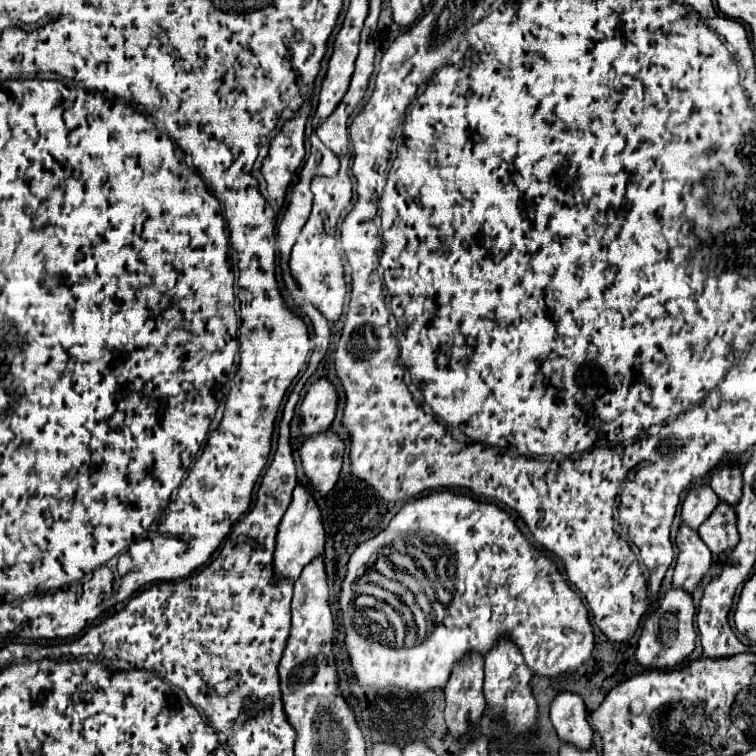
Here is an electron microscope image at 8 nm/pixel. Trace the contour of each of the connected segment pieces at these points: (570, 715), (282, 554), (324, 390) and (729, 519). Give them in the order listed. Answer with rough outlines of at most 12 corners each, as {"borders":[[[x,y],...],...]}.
{"borders":[[[559,693],[551,721],[561,743],[589,751],[593,729],[581,697]],[[303,485],[279,523],[273,581],[321,555],[319,507]],[[327,379],[313,383],[301,403],[303,437],[327,431],[337,391]],[[719,503],[699,527],[713,555],[737,545],[735,509]]]}

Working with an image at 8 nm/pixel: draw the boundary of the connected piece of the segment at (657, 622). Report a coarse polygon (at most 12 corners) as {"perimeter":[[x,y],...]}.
{"perimeter":[[669,589],[643,623],[643,669],[673,669],[695,649],[691,595]]}

